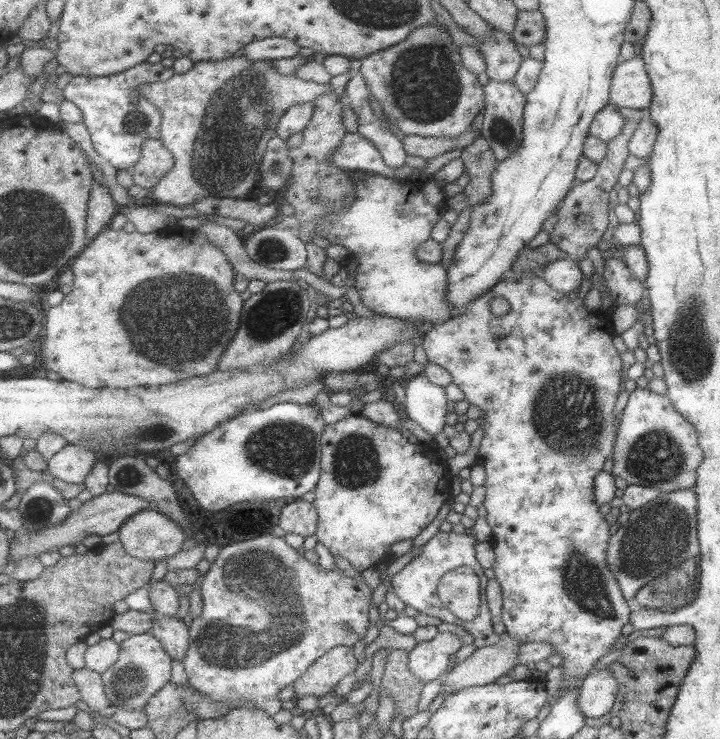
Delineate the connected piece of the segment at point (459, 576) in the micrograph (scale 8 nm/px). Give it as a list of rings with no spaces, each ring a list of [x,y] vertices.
[[[463,566],[450,571],[439,586],[447,607],[465,622],[478,618],[483,607],[481,577],[474,567]]]

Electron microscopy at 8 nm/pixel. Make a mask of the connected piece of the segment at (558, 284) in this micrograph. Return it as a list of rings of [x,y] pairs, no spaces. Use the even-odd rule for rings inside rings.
[[[569,259],[552,261],[542,276],[555,290],[567,295],[580,288],[585,277],[577,262]]]

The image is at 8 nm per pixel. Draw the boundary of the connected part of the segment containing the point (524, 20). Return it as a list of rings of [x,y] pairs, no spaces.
[[[541,9],[535,11],[521,10],[516,30],[515,40],[528,47],[545,44],[548,36],[547,18]]]

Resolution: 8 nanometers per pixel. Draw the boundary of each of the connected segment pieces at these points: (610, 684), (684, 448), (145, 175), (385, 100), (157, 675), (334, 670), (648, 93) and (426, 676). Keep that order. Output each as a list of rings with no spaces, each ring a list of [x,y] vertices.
[[[610,669],[594,670],[583,678],[579,686],[579,704],[587,718],[597,719],[608,714],[619,693],[619,682]]]
[[[636,387],[621,412],[619,431],[612,457],[614,476],[620,476],[629,485],[657,488],[661,492],[695,488],[697,470],[704,459],[699,432],[676,411],[666,394],[656,394],[648,387]]]
[[[160,138],[144,142],[142,158],[132,167],[136,184],[155,189],[177,165],[177,158]]]
[[[443,19],[417,29],[403,43],[375,52],[362,60],[362,73],[366,77],[373,96],[383,107],[386,119],[399,127],[406,135],[424,137],[458,138],[473,127],[478,116],[485,112],[487,105],[485,85],[475,72],[464,64],[464,55],[458,48],[452,34],[446,31]]]
[[[153,632],[132,635],[121,645],[120,660],[103,673],[107,693],[117,706],[128,710],[145,710],[148,703],[172,683],[176,660],[170,656],[163,640]]]
[[[349,646],[333,648],[322,659],[317,660],[306,675],[294,685],[296,698],[313,694],[322,697],[336,691],[338,685],[360,666],[356,649]]]
[[[639,53],[632,60],[622,60],[611,80],[610,102],[618,107],[648,110],[653,90],[645,70]]]
[[[456,632],[440,633],[434,640],[418,643],[411,651],[411,671],[424,682],[442,678],[453,667],[453,654],[460,652],[464,639]]]

